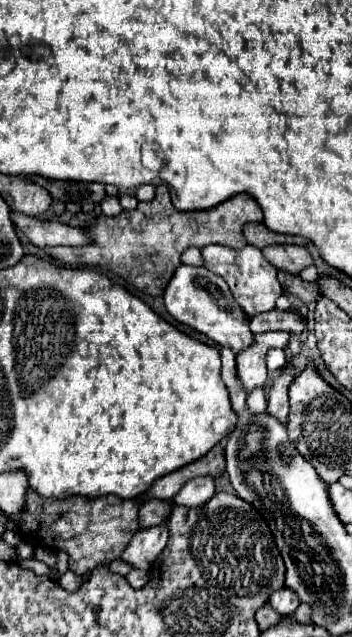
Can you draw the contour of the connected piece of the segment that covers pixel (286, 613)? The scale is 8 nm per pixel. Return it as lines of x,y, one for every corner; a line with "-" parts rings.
279,589
277,593
273,593
269,597
269,605
281,615
281,617
291,617
295,613
295,609
299,607
297,595
289,593
289,589

